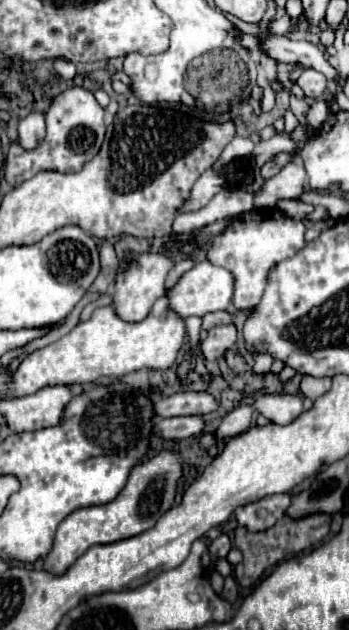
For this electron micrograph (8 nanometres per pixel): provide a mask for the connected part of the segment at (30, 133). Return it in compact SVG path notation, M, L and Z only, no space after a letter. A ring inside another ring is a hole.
M44 112L28 114L18 126L18 140L24 148L36 148L36 144L40 144L44 136L46 136Z

